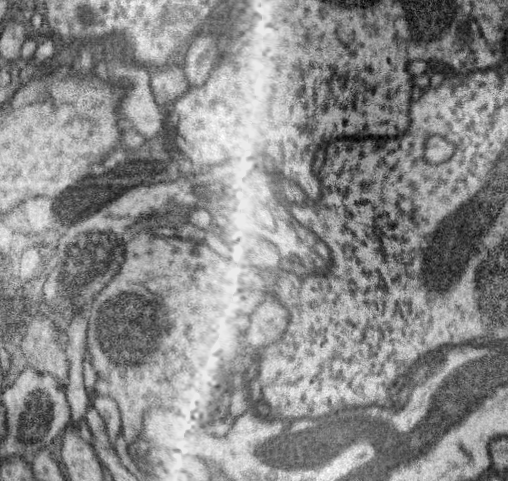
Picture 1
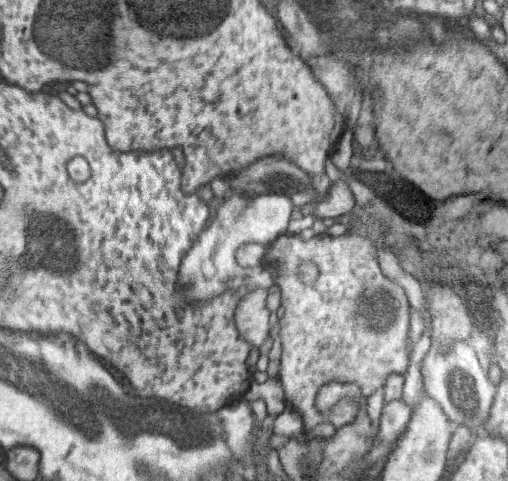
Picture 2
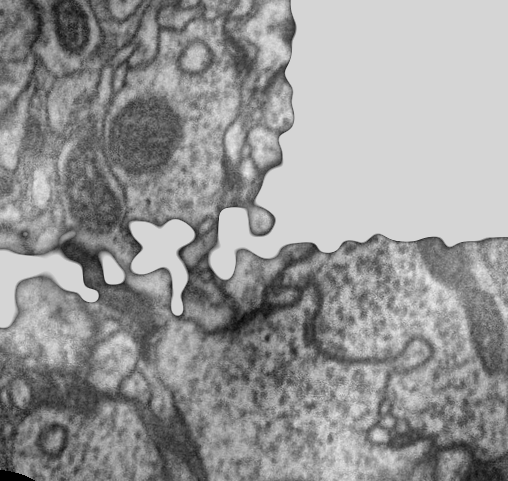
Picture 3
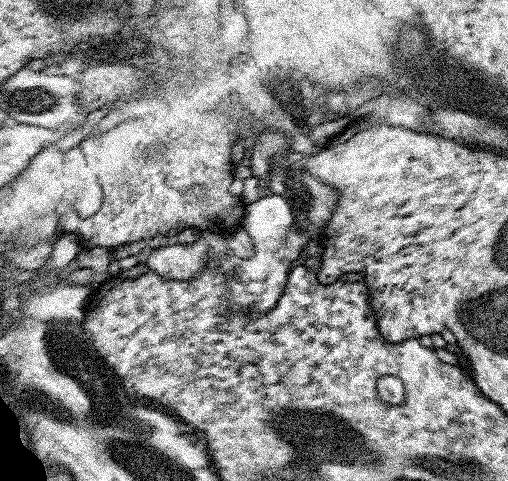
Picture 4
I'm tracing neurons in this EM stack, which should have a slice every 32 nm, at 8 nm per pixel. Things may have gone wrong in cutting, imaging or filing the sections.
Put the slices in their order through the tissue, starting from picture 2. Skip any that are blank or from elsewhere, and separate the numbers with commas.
2, 4, 1, 3

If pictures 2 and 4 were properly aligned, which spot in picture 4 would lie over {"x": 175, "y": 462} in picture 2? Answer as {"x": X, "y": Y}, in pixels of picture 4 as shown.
{"x": 46, "y": 379}

